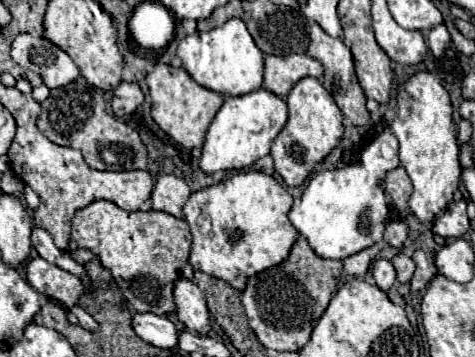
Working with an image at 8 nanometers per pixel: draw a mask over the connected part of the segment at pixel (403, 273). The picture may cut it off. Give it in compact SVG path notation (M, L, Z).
M399 252L391 262L393 262L395 270L397 270L397 280L399 282L409 282L411 276L413 276L413 272L415 272L413 258L407 256L407 254L403 254L403 252Z

